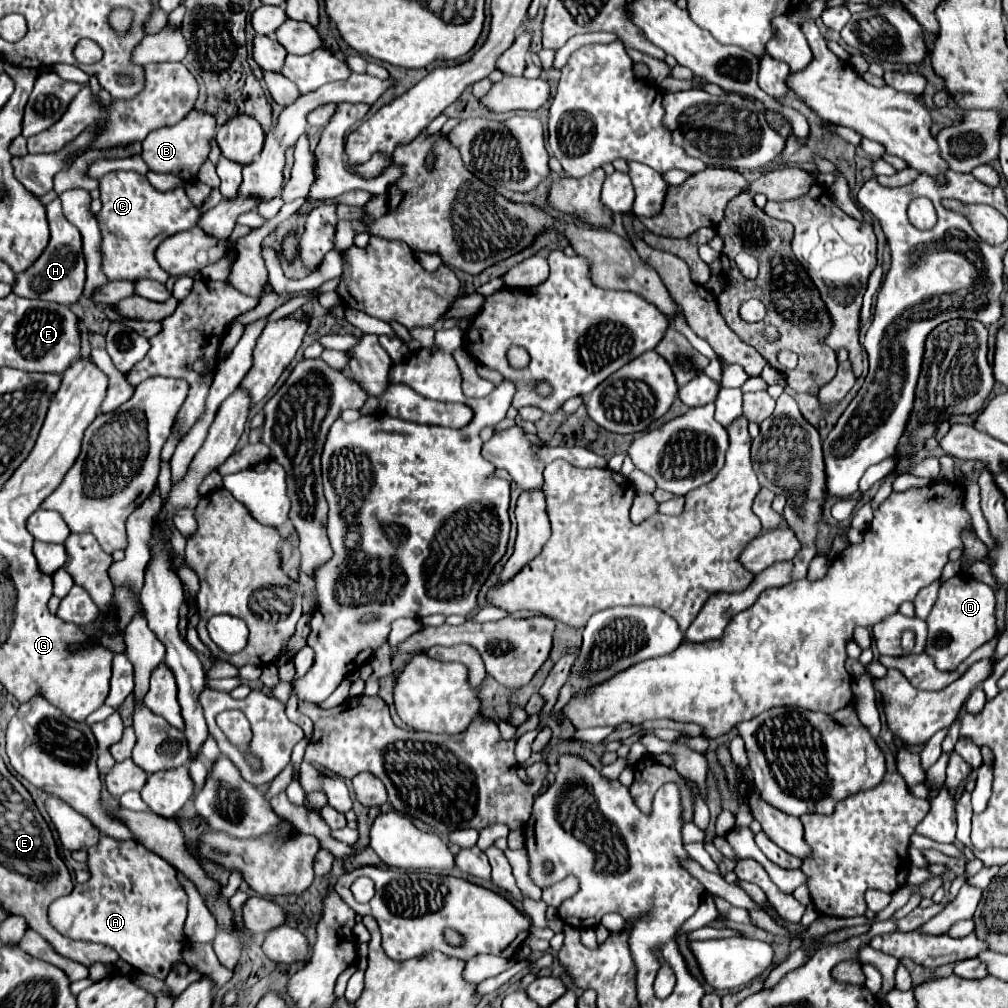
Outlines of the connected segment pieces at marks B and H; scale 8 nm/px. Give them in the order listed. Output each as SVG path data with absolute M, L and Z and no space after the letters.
M192 109L176 125L150 133L150 137L146 137L142 143L142 159L150 167L150 171L174 173L174 175L182 177L186 183L192 183L192 181L196 181L196 173L198 173L200 165L208 157L208 151L210 151L208 141L210 141L210 137L216 135L214 127L216 127L216 121L210 113Z
M58 199L46 205L46 215L48 215L48 225L50 225L50 241L46 249L42 251L42 255L34 261L34 265L30 265L30 269L16 275L12 293L30 297L30 299L44 299L44 301L54 301L62 305L72 305L82 295L84 279L86 279L82 237L78 229L64 217Z

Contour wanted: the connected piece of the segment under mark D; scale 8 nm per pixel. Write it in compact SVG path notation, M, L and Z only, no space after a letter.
M958 573L942 583L938 599L928 617L928 641L926 653L934 657L940 671L956 669L974 649L994 639L994 591L990 585L972 579L966 573Z

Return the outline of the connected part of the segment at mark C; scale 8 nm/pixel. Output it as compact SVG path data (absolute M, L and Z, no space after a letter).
M114 171L100 179L100 201L102 209L96 215L96 221L102 233L102 273L108 279L136 281L146 277L166 283L168 273L154 259L156 247L164 239L194 227L200 219L200 213L194 209L186 191L182 187L158 191L148 183L146 175L136 171Z

